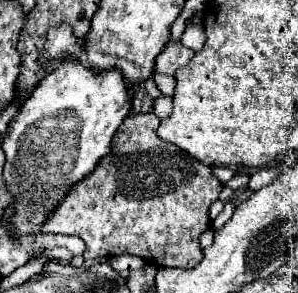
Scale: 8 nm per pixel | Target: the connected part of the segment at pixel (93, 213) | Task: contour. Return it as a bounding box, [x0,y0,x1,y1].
[47,113,223,269]

